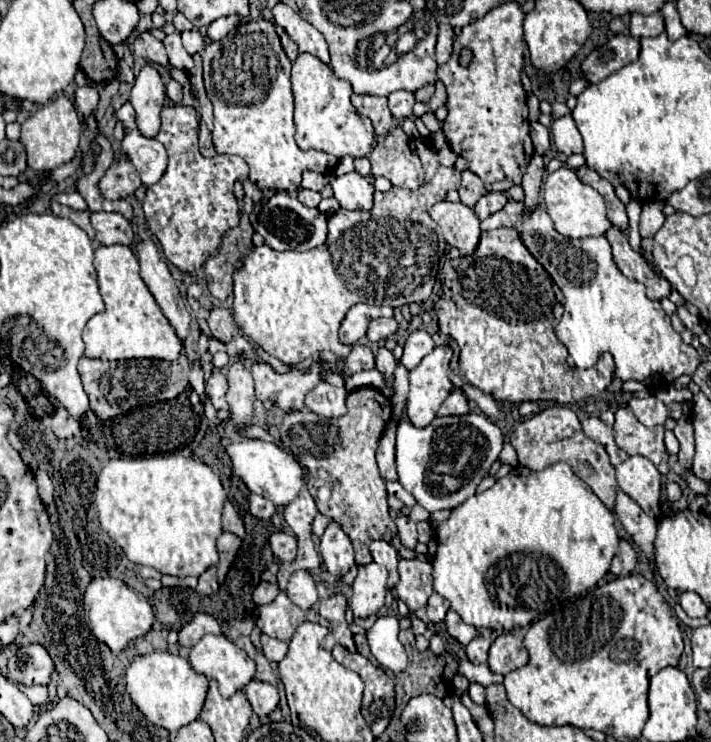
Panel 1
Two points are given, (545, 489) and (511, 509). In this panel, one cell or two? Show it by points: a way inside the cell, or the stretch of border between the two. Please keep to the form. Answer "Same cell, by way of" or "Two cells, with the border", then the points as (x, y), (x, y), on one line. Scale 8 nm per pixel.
Same cell, by way of (527, 499)

